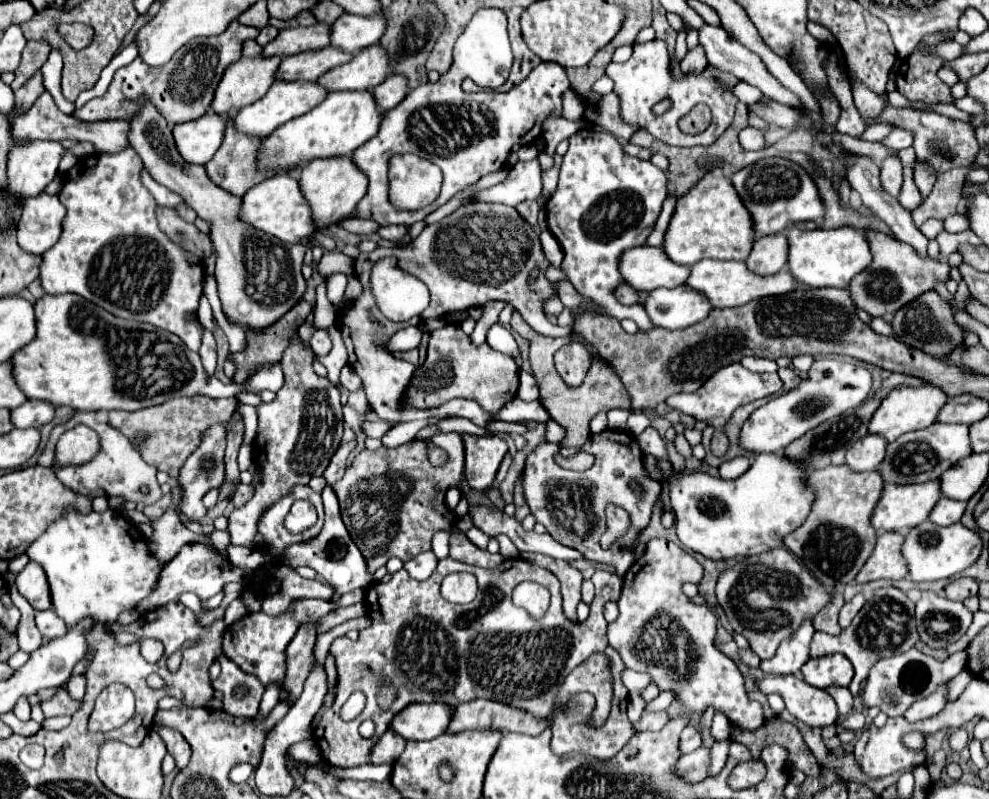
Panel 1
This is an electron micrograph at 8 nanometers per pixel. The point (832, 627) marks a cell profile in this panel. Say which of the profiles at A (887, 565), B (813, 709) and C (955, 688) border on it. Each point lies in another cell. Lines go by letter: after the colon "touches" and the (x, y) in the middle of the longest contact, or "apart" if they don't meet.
A: apart
B: apart
C: apart

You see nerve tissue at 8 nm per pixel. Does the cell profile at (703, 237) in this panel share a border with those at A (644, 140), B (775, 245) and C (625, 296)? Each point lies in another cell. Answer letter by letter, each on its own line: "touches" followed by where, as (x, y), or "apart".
A: touches (699, 180)
B: touches (751, 248)
C: apart

